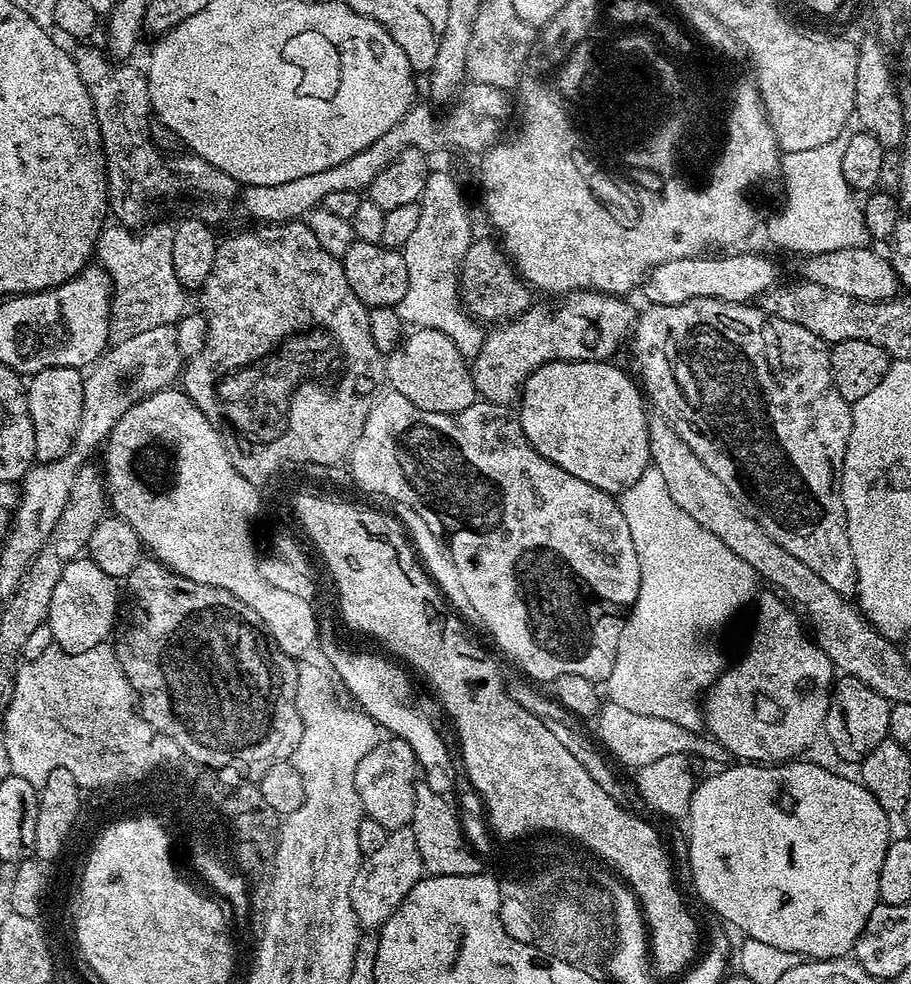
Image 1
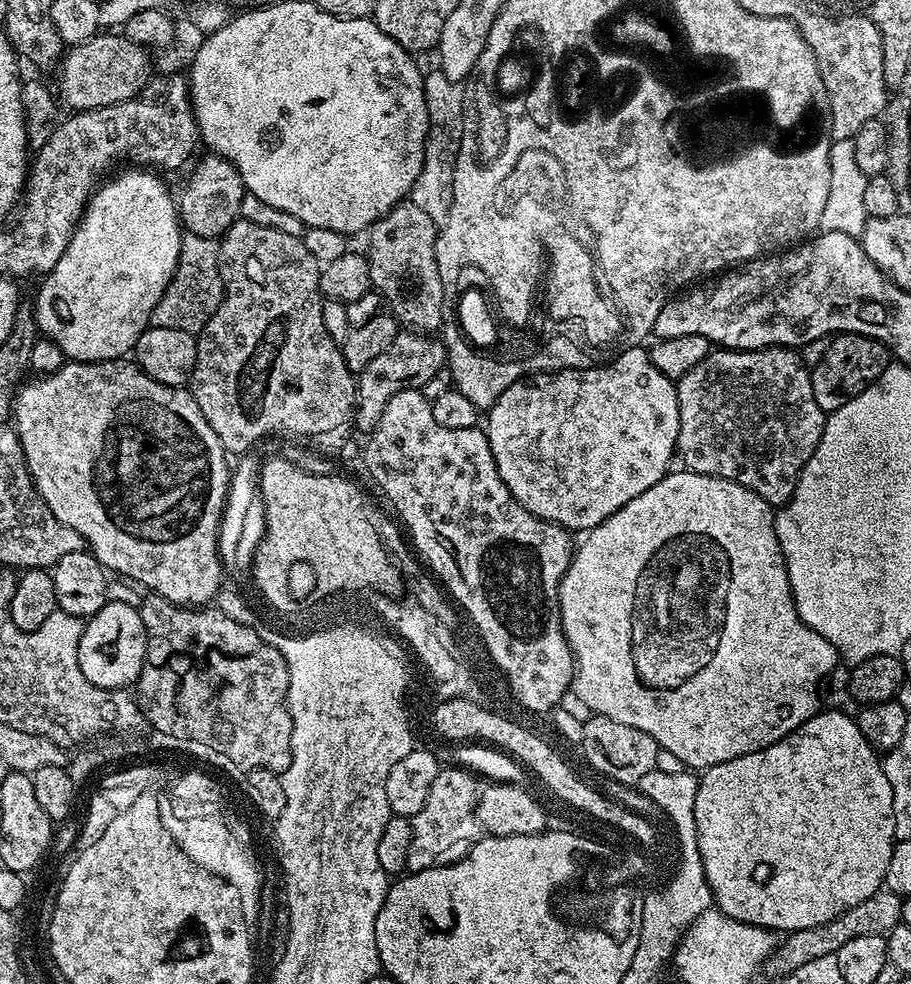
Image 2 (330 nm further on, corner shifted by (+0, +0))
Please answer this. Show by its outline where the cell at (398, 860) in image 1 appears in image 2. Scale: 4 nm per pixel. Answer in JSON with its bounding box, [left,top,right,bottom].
[408,767,482,873]

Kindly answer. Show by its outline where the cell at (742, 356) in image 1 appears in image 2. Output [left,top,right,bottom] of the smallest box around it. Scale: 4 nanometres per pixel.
[675,348,826,506]

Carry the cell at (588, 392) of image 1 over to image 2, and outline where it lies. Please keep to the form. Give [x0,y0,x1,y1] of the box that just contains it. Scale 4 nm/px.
[486,346,680,534]

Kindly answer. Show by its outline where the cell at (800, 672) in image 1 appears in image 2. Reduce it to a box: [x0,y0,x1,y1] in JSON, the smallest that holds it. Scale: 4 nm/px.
[560,471,838,770]

